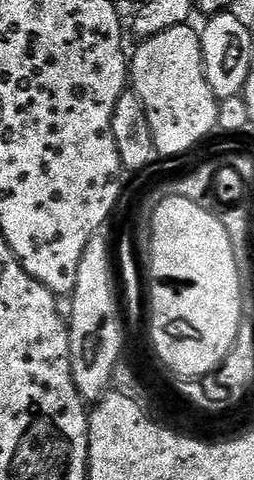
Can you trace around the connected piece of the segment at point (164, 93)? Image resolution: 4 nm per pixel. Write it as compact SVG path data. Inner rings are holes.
M192 23L175 26L163 34L155 34L150 40L138 43L137 53L131 56L131 88L139 94L147 110L147 122L151 122L151 132L155 138L158 157L181 156L189 152L200 140L208 138L217 128L221 109L217 96L207 82L200 31Z

